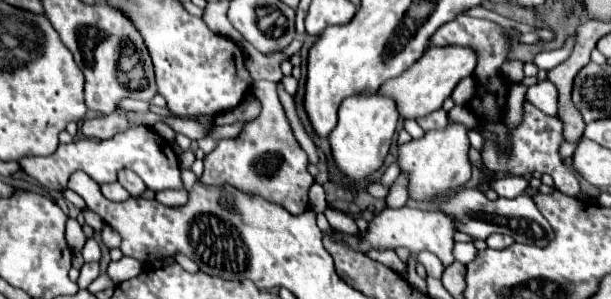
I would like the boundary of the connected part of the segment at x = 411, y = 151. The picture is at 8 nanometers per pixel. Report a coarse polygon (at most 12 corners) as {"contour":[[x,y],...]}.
{"contour":[[450,121],[398,149],[410,197],[470,179],[468,127]]}

